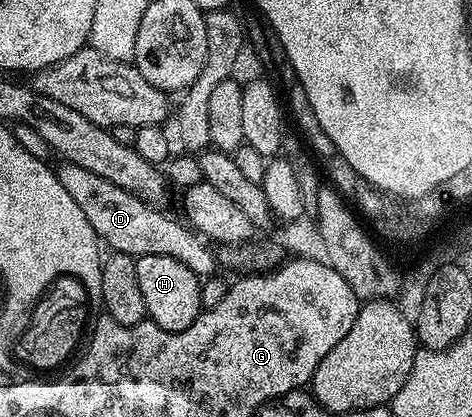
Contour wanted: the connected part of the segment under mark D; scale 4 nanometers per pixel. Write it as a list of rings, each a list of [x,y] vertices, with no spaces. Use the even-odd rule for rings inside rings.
[[[61,161],[59,165],[56,175],[62,188],[66,188],[66,192],[70,192],[71,198],[77,202],[78,208],[82,208],[86,220],[90,220],[90,228],[94,228],[97,238],[109,251],[133,256],[174,256],[174,260],[186,264],[186,268],[190,268],[190,272],[197,276],[212,276],[217,273],[218,258],[213,247],[179,217],[176,219],[163,214],[159,205],[142,201],[138,196],[126,192],[126,188],[110,184],[110,180],[102,180],[102,176],[86,172],[86,168],[78,168],[78,164]]]

